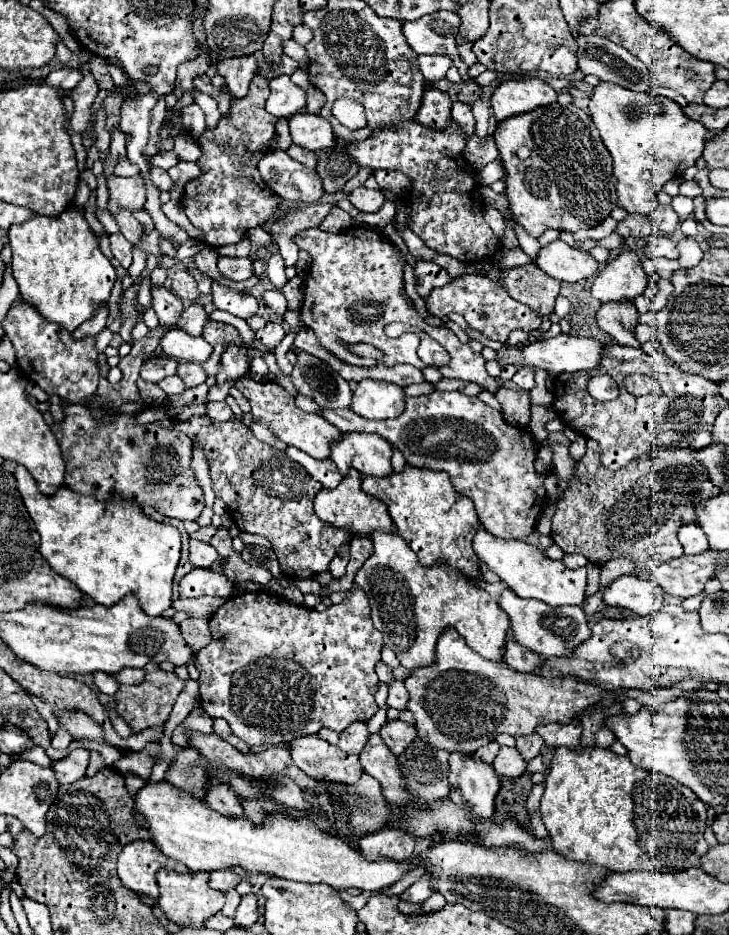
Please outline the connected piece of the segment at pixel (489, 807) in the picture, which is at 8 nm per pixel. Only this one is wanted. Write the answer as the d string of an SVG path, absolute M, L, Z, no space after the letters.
M450 756L448 798L456 806L466 806L476 818L492 820L494 800L500 790L500 778L490 764L476 762L472 756Z

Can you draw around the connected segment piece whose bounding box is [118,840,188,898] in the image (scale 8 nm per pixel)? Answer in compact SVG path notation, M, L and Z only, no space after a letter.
M130 842L122 848L122 854L118 854L118 878L138 896L158 898L156 872L160 868L172 868L178 872L188 870L186 866L166 858L154 842Z

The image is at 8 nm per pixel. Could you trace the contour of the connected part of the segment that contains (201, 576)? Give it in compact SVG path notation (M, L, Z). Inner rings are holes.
M194 568L180 582L180 596L184 598L200 598L200 596L216 596L230 598L234 594L234 584L218 572Z

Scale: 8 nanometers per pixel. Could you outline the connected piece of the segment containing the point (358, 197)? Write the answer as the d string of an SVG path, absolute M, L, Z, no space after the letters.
M360 186L350 194L350 202L360 212L378 212L384 206L384 194L380 190L368 190Z

